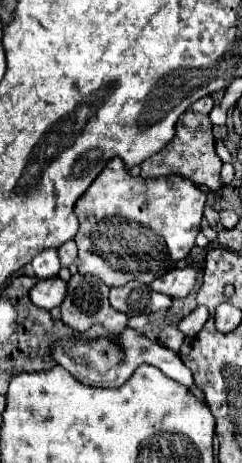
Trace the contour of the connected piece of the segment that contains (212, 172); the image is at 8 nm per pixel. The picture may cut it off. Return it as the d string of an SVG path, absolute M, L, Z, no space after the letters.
M203 96L201 100L197 100L195 104L191 104L187 108L187 112L183 112L183 116L179 118L177 126L175 126L175 136L173 140L159 150L157 154L153 154L151 158L147 158L141 164L141 176L145 178L157 178L157 176L169 176L169 174L179 174L187 180L191 180L197 186L207 186L211 190L221 190L223 182L221 182L221 158L215 154L215 140L211 134L211 120L209 120L209 112L213 108L213 98L211 96Z

